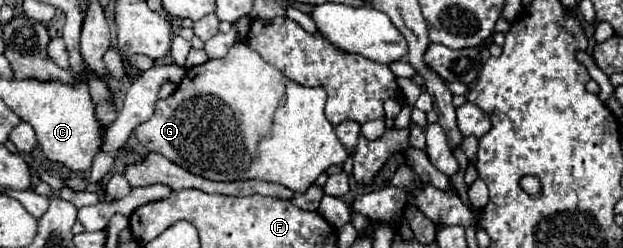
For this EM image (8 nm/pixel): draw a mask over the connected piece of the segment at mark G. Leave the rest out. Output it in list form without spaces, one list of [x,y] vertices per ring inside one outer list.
[[[235,43],[225,57],[209,59],[199,67],[187,69],[175,93],[157,101],[155,115],[137,127],[135,137],[151,153],[159,153],[193,175],[211,181],[263,179],[295,193],[305,193],[327,167],[341,165],[349,157],[323,113],[325,101],[327,93],[323,87],[303,87],[265,63],[245,43]]]

